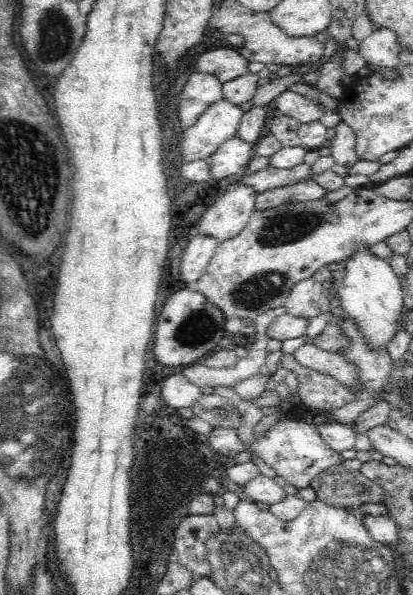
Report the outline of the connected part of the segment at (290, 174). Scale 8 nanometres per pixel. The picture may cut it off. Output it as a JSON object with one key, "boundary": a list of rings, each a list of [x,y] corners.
{"boundary":[[[305,163],[295,165],[290,169],[276,169],[268,166],[266,169],[254,172],[252,175],[244,175],[237,183],[246,183],[254,188],[258,194],[270,189],[278,189],[297,184],[303,179],[312,178],[311,166]]]}

